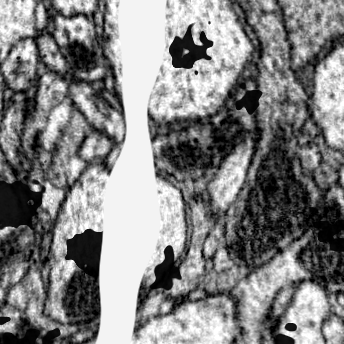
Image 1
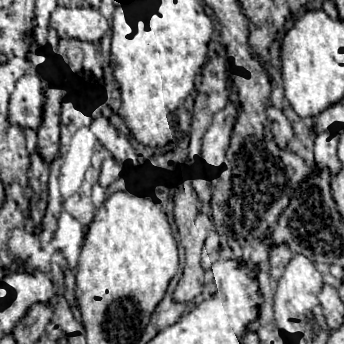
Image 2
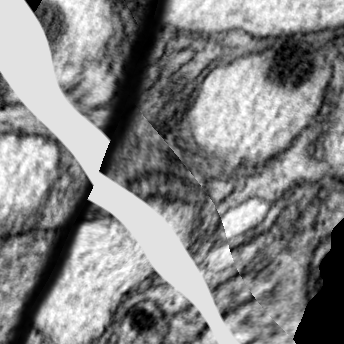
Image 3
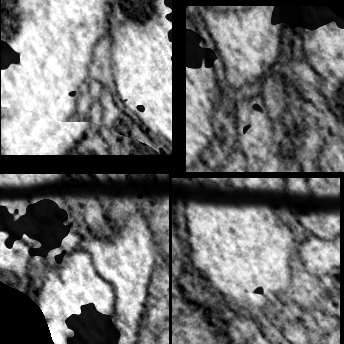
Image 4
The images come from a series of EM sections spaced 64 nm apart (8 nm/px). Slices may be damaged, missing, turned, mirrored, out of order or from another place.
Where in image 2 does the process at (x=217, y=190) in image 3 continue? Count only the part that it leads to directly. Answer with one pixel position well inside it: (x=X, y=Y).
(x=112, y=171)

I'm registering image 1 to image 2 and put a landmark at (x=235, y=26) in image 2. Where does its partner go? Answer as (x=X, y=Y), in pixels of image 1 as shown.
(x=274, y=50)

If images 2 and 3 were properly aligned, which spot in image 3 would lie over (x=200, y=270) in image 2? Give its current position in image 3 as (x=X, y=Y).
(x=194, y=55)

